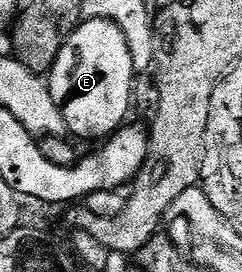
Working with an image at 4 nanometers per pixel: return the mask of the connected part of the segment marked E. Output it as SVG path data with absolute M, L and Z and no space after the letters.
M83 20L68 38L64 50L60 50L54 67L48 73L48 83L52 98L66 123L66 131L71 137L101 141L113 136L127 123L126 115L132 112L132 93L136 83L132 54L124 34L107 20Z

